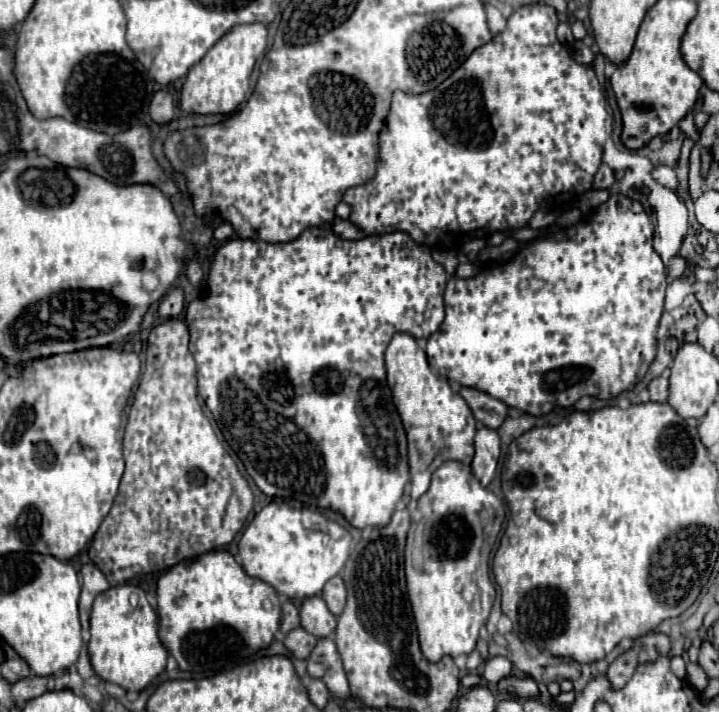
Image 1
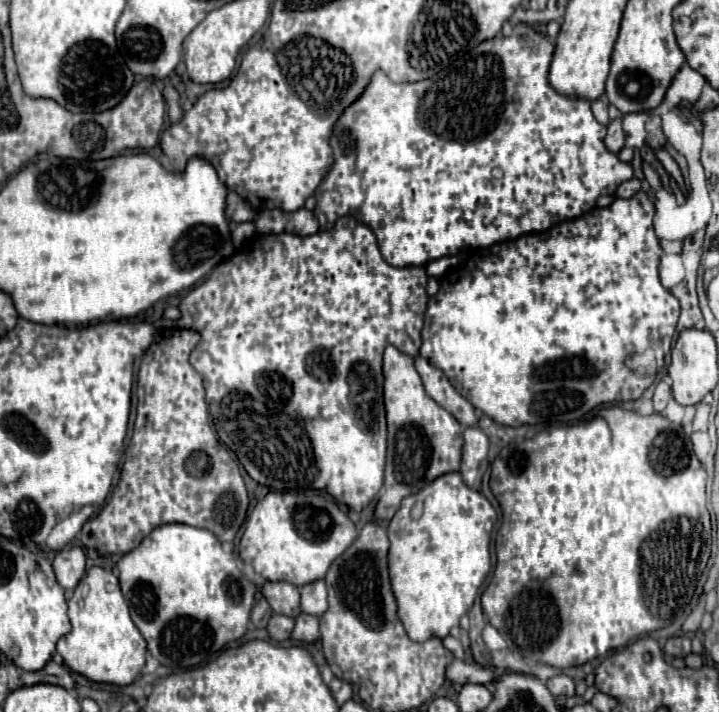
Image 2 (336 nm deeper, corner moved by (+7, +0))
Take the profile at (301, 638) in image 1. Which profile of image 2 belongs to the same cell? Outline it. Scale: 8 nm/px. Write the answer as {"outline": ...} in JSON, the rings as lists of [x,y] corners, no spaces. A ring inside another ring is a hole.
{"outline":[[[272,615],[266,629],[274,641],[286,641],[290,639],[290,631],[294,629],[294,619],[286,615]]]}

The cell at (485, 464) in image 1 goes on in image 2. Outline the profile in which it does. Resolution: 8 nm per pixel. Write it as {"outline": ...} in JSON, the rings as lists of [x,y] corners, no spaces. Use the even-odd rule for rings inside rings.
{"outline":[[[478,427],[464,429],[464,449],[462,449],[462,467],[460,475],[470,489],[480,491],[480,463],[488,455],[488,437]]]}

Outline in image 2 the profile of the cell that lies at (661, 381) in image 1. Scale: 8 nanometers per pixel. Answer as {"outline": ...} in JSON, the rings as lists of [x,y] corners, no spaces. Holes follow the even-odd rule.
{"outline":[[[660,381],[658,385],[656,385],[656,391],[654,391],[654,409],[660,413],[660,411],[664,411],[666,409],[666,405],[668,405],[668,401],[672,399],[672,389],[670,389],[670,385],[666,383],[666,381]]]}

